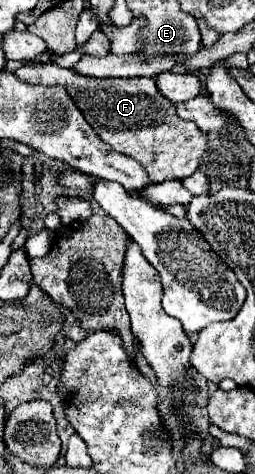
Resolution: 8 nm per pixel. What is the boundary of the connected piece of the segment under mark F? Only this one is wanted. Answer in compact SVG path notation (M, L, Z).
M24 65L16 71L16 77L28 83L64 85L96 135L114 151L138 161L152 183L192 175L208 151L206 133L200 131L196 123L184 121L176 115L174 103L168 103L168 99L160 95L152 77L88 79L74 69L62 69L58 65Z

